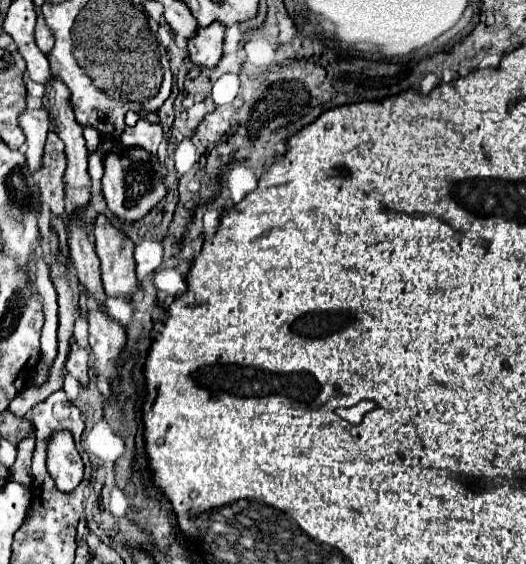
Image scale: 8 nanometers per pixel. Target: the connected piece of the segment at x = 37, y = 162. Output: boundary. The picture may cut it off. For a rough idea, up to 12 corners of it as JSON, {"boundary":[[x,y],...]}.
{"boundary":[[25,109],[19,117],[27,137],[27,167],[37,173],[49,129],[45,109]]}

